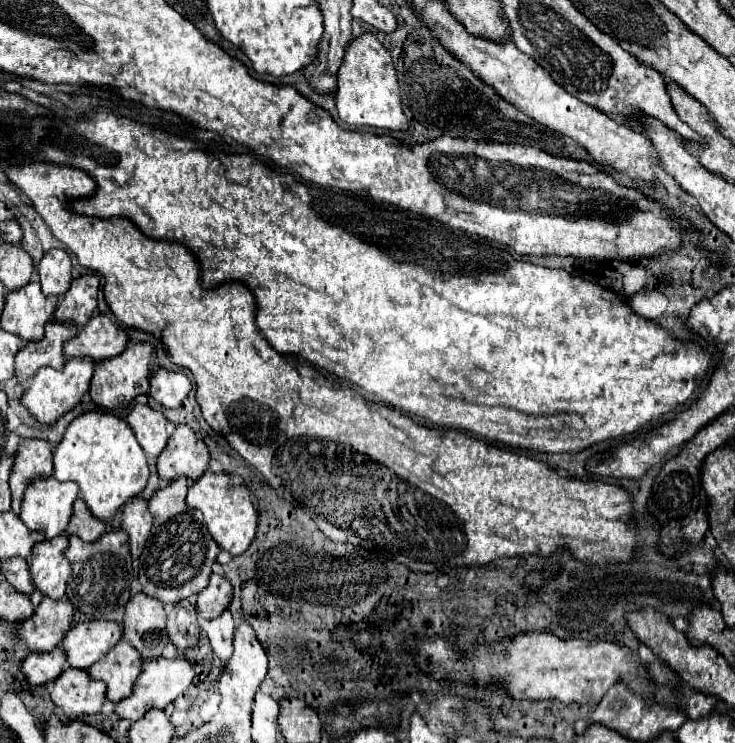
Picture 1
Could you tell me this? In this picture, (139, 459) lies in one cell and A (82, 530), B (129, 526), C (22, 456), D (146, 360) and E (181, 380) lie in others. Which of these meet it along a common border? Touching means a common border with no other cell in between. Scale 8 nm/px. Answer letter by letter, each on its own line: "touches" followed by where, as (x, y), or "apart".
A: touches (91, 511)
B: touches (129, 499)
C: touches (52, 459)
D: touches (104, 408)
E: apart

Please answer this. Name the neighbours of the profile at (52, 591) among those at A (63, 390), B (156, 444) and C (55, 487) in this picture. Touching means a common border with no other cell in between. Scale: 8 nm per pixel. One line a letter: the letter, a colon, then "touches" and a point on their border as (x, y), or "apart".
A: apart
B: apart
C: touches (55, 537)

